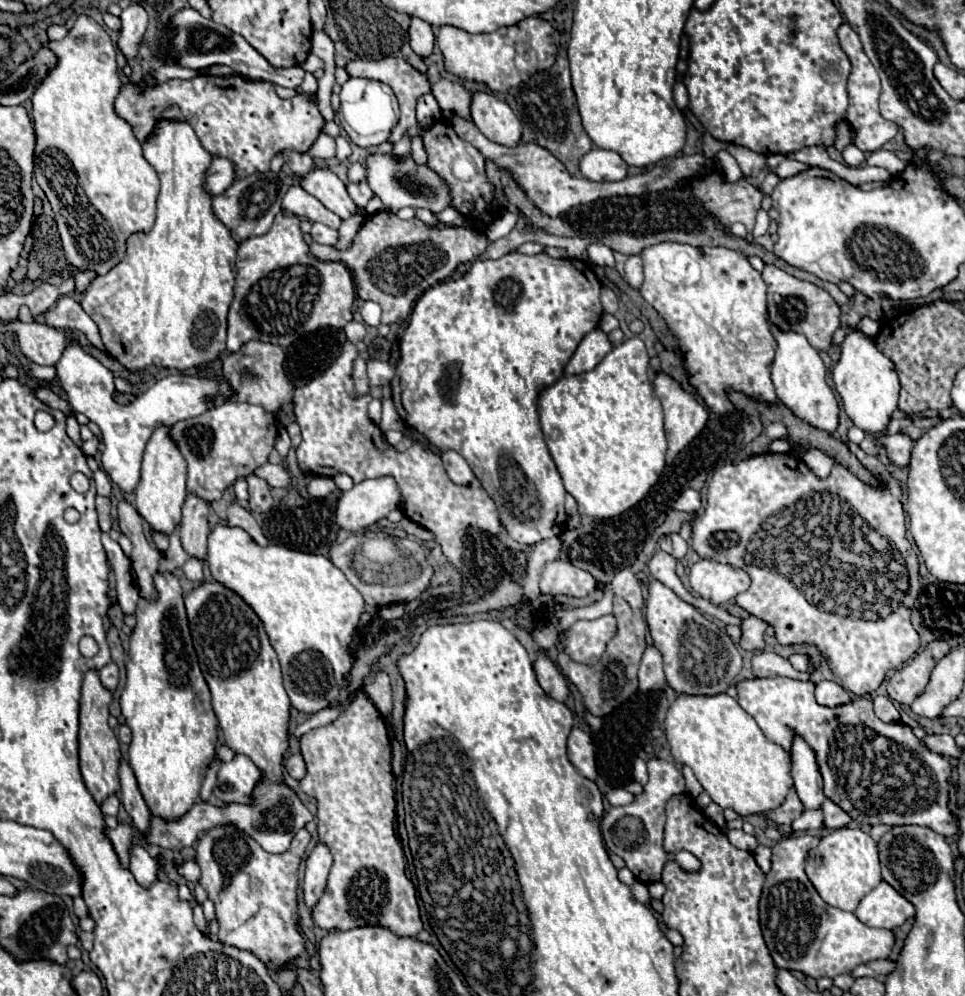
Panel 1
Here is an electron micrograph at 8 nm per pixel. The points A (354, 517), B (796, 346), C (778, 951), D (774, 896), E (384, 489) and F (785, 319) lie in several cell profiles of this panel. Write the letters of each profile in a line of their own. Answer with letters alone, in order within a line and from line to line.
A E
B
C D
F

